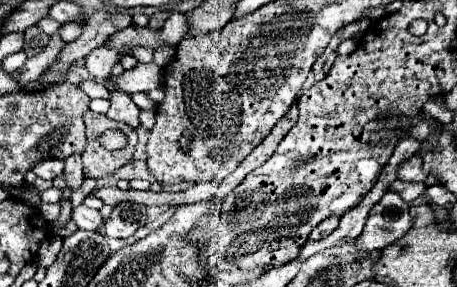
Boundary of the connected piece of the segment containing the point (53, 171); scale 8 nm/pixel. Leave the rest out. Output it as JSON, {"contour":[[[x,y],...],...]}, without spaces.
{"contour":[[[45,160],[33,168],[33,172],[45,180],[53,180],[53,178],[61,176],[61,170],[63,170],[63,160]]]}

